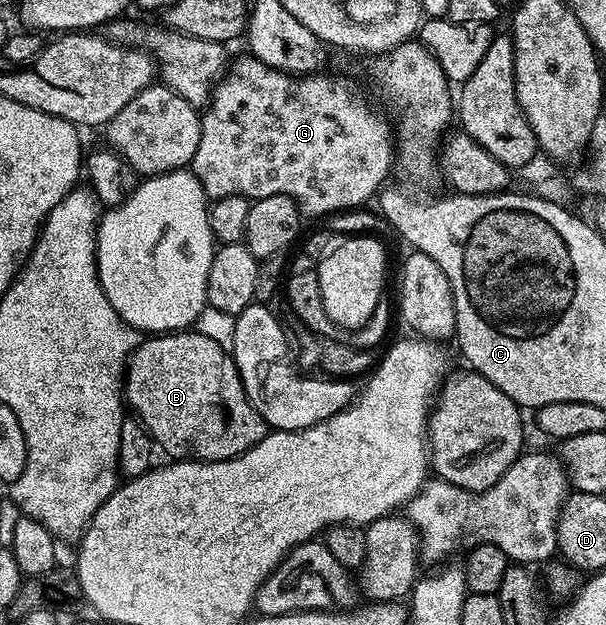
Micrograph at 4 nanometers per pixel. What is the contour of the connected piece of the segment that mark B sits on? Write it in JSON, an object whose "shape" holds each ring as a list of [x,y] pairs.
{"shape":[[[182,330],[180,332],[171,332],[168,334],[153,334],[148,338],[142,339],[137,345],[132,356],[127,361],[125,369],[125,379],[123,381],[123,400],[127,405],[128,411],[140,420],[142,426],[152,434],[156,447],[166,452],[166,457],[174,461],[179,460],[230,460],[236,456],[242,456],[248,448],[253,448],[267,434],[267,425],[263,417],[253,408],[253,404],[247,398],[245,387],[241,381],[241,376],[237,373],[237,367],[233,361],[230,349],[219,346],[219,342],[211,342],[203,334],[196,330]]]}

